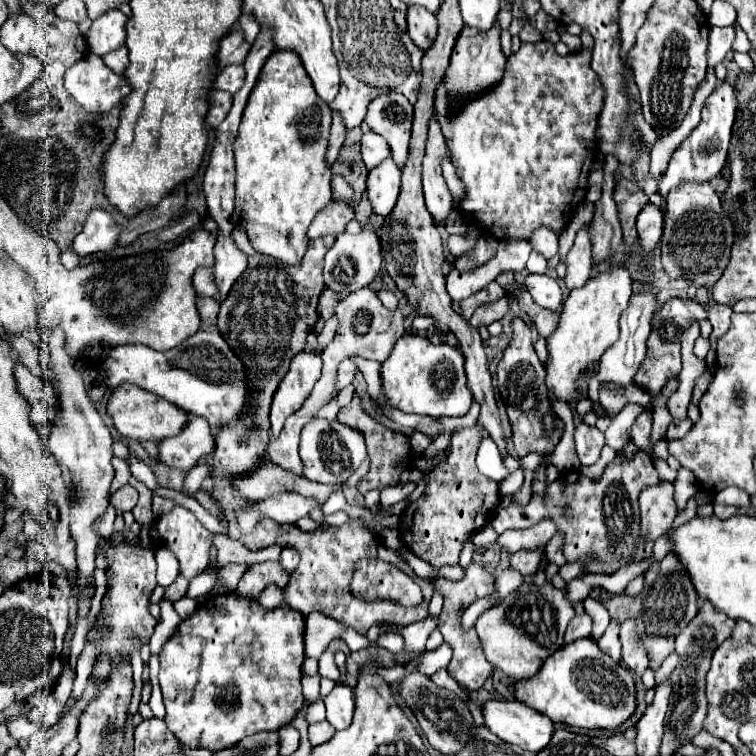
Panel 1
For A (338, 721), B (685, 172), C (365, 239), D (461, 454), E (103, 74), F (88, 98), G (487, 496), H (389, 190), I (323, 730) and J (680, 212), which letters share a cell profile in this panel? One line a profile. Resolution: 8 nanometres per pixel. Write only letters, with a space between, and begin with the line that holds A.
A
B
C
D G
E F
H
I
J

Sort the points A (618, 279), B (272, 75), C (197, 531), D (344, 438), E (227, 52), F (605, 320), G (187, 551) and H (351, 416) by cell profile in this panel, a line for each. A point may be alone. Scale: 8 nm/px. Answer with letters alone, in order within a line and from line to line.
A F
B
C G
D
E
H

